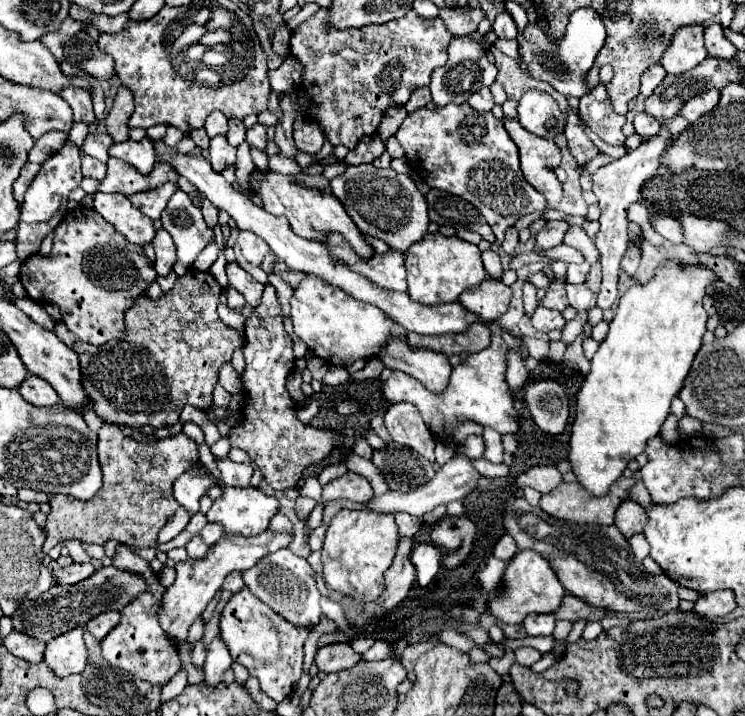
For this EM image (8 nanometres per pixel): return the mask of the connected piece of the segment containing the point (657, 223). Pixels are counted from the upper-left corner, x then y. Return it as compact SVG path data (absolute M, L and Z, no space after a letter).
M650 214L650 222L652 222L654 230L658 234L662 234L666 240L670 240L672 244L684 244L684 230L680 228L676 218L662 218L662 216Z

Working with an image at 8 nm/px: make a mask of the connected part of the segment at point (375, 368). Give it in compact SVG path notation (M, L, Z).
M372 358L372 360L368 360L366 362L366 366L360 370L360 372L356 372L352 378L354 380L374 380L374 378L378 378L380 376L380 372L382 372L382 368L384 368L384 364L380 362L380 360L376 360L376 358Z

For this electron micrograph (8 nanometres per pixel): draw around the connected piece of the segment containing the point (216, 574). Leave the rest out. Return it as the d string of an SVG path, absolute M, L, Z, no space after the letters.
M270 530L250 536L250 538L230 536L230 538L222 538L218 544L214 544L208 550L206 558L202 558L202 560L188 558L186 562L178 562L176 564L176 580L174 580L172 588L168 588L164 592L164 600L160 602L160 612L158 612L160 626L164 628L166 636L176 644L176 648L180 648L186 642L188 628L192 626L192 622L206 610L206 606L216 596L216 592L222 590L222 582L228 576L228 572L234 572L234 570L244 572L244 570L252 568L268 552L276 552L280 548L286 548L290 542L292 542L292 536L270 532Z

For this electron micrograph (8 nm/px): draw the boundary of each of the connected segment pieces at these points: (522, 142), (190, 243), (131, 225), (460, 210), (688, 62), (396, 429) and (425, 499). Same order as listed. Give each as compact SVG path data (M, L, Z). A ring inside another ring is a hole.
M504 118L504 128L520 150L520 168L524 178L544 194L548 206L556 208L562 200L562 184L554 174L554 168L560 166L560 148L554 140L532 136L516 118Z
M176 192L160 216L162 228L172 236L176 244L176 263L173 271L177 277L186 274L214 232L206 226L202 212L192 204L188 194Z
M94 194L94 210L104 216L120 234L124 234L134 244L144 244L154 238L152 220L130 204L122 194Z
M434 188L426 194L426 200L428 200L430 220L436 222L438 226L452 226L456 230L478 232L490 244L496 240L496 236L492 234L490 226L484 220L484 216L466 200L450 194L450 192L434 190Z
M684 26L676 30L670 48L662 56L662 66L668 74L684 74L698 66L708 54L704 48L704 34L706 26Z
M408 402L388 406L388 410L384 414L384 424L394 442L408 446L414 452L418 452L420 456L424 456L426 460L434 462L436 438L424 424L416 406L408 404Z
M454 454L454 458L450 462L446 462L444 466L440 466L436 470L436 474L426 482L426 486L420 486L408 494L402 492L386 492L380 498L372 498L370 500L370 510L374 512L382 512L382 514L392 514L392 512L406 512L412 516L424 516L426 512L434 510L440 504L448 504L452 500L464 500L472 490L478 488L478 480L480 474L474 468L474 460L468 460L466 456Z

